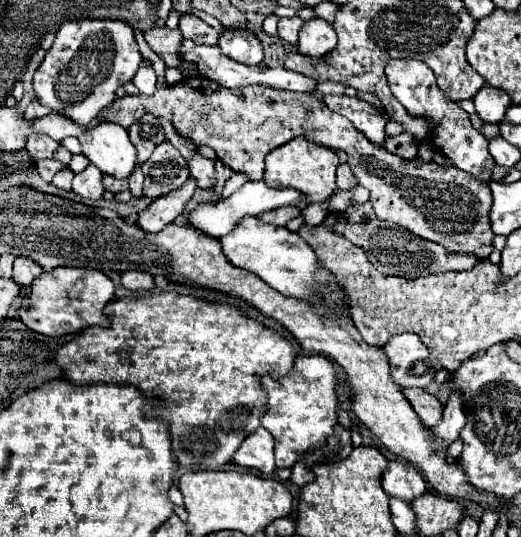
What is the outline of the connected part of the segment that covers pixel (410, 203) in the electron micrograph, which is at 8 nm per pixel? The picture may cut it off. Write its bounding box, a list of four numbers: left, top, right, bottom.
[100,76,494,259]

